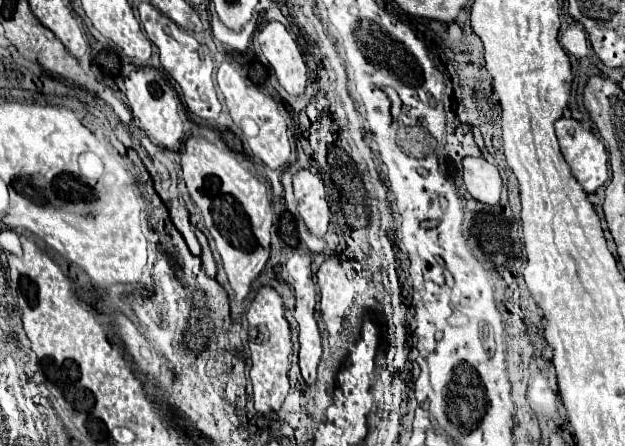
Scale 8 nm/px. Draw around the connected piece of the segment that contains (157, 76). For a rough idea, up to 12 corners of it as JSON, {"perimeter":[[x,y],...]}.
{"perimeter":[[163,73],[125,79],[127,107],[151,143],[183,139],[179,95]]}

